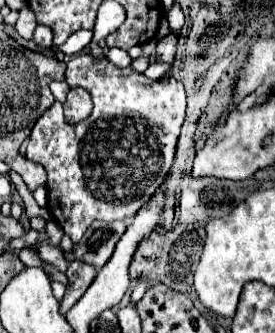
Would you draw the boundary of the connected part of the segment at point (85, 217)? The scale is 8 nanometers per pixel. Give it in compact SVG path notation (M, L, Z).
M79 55L67 61L65 81L69 86L80 85L93 97L93 111L87 119L69 125L63 117L63 105L53 103L33 125L25 157L45 167L47 171L47 209L53 221L77 243L93 221L129 221L157 191L161 179L171 171L179 129L185 117L185 91L177 79L167 83L147 79L131 67L119 69L103 59Z

